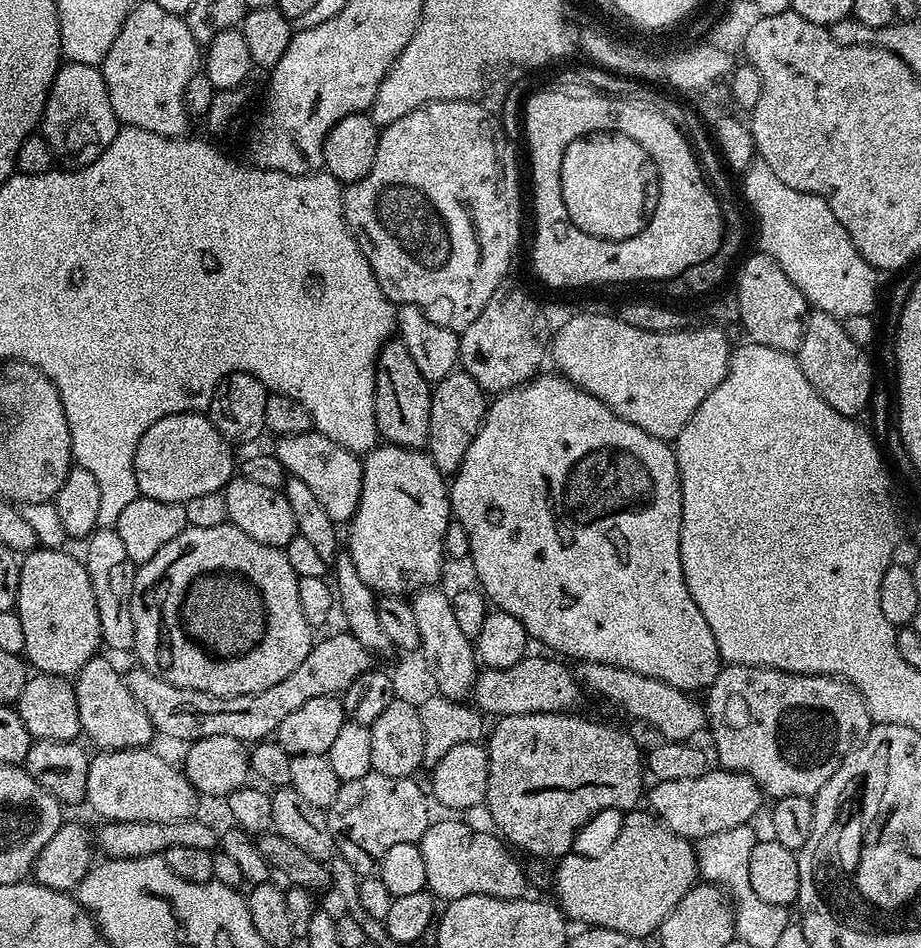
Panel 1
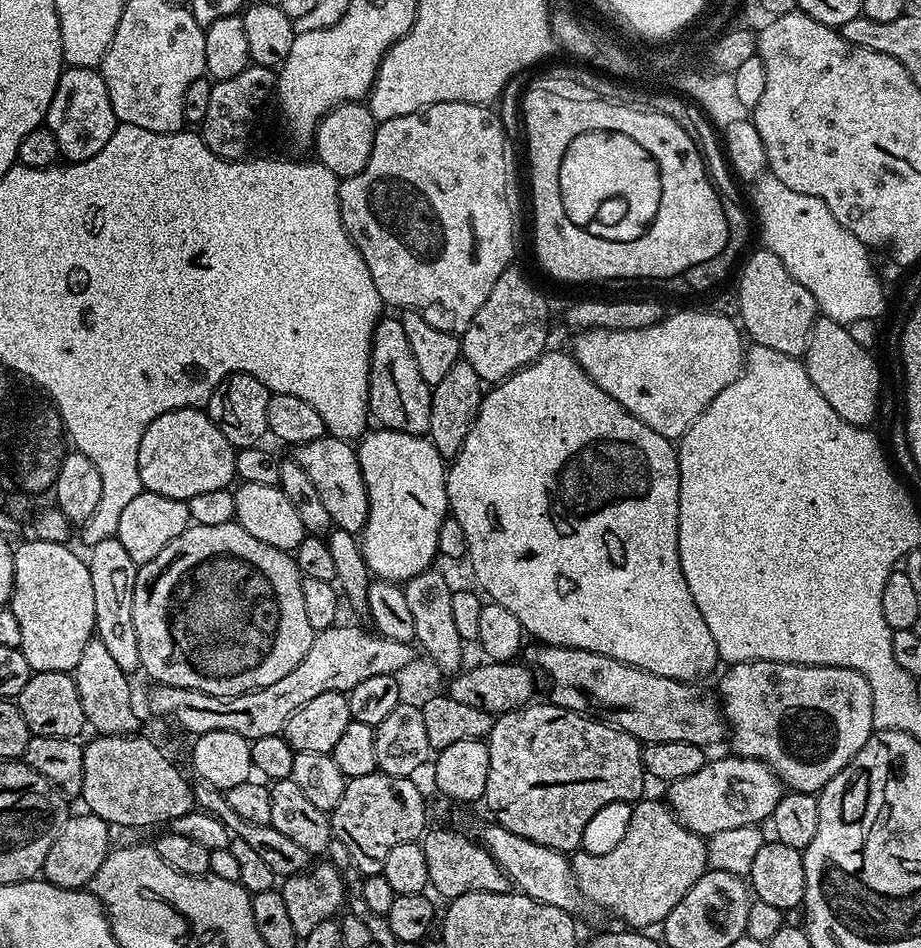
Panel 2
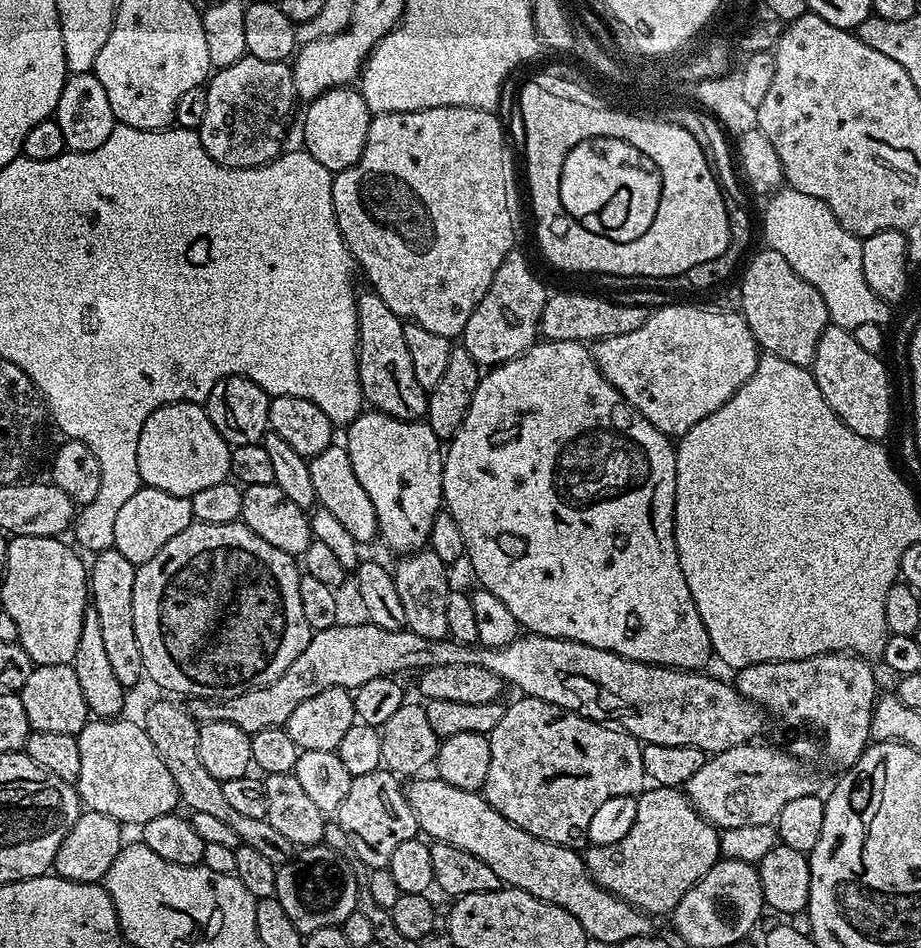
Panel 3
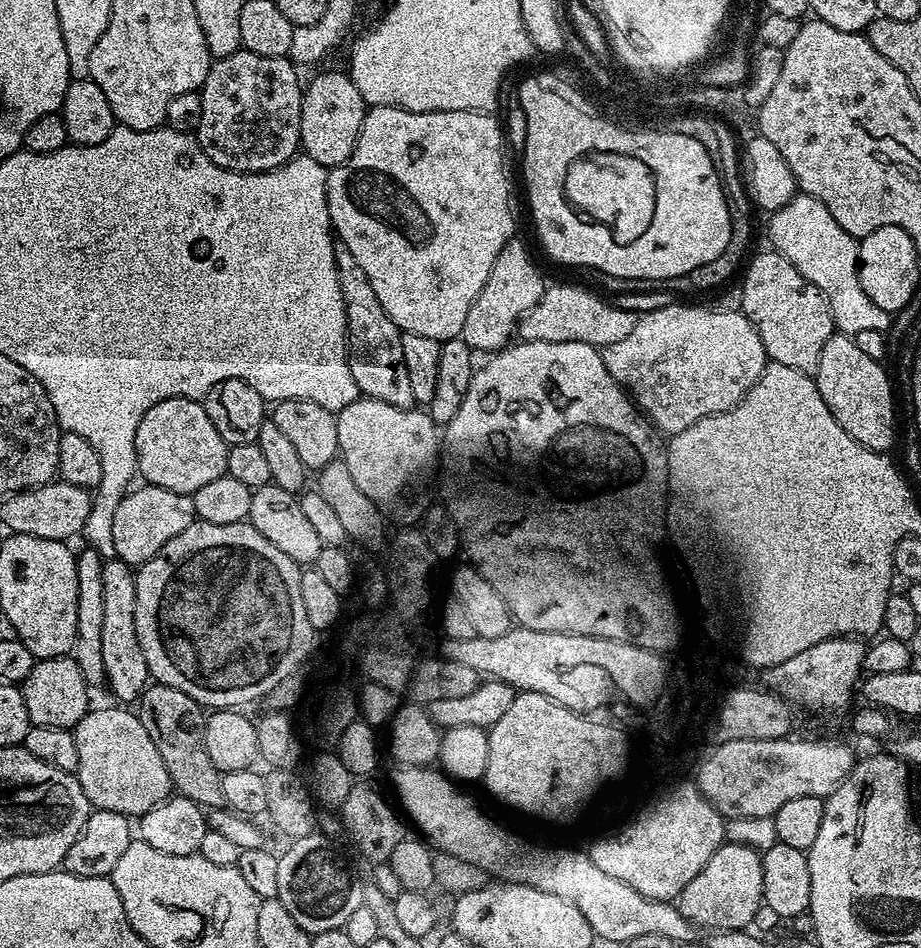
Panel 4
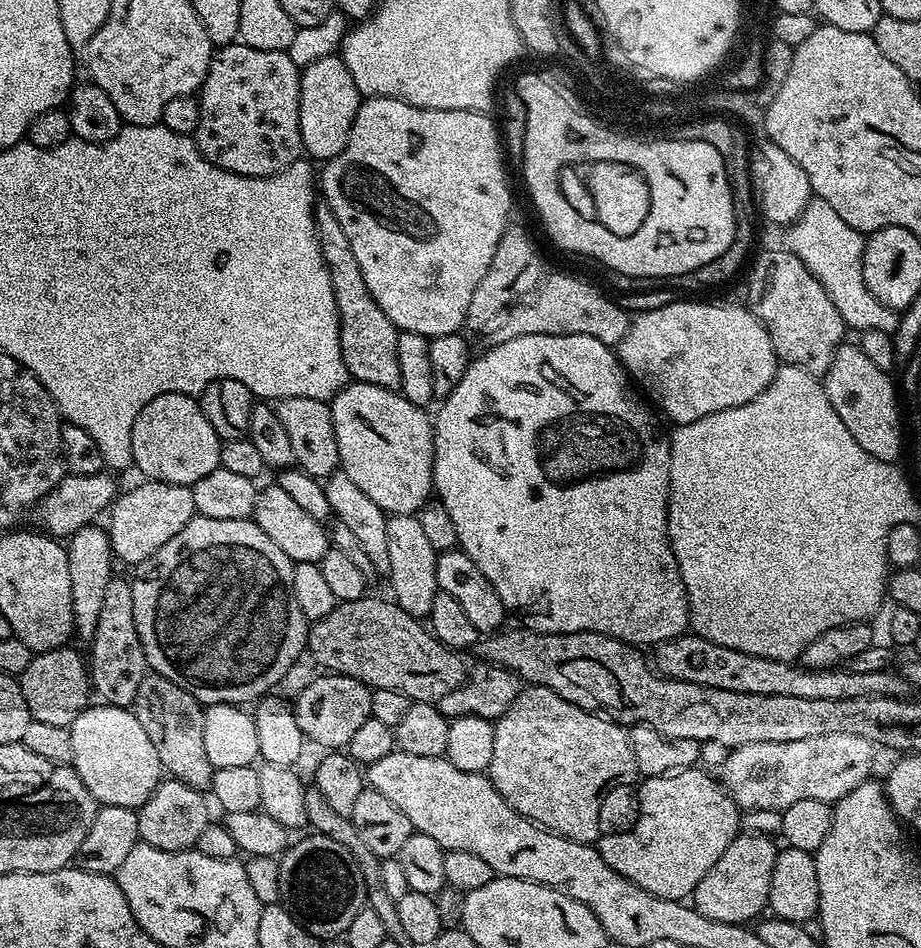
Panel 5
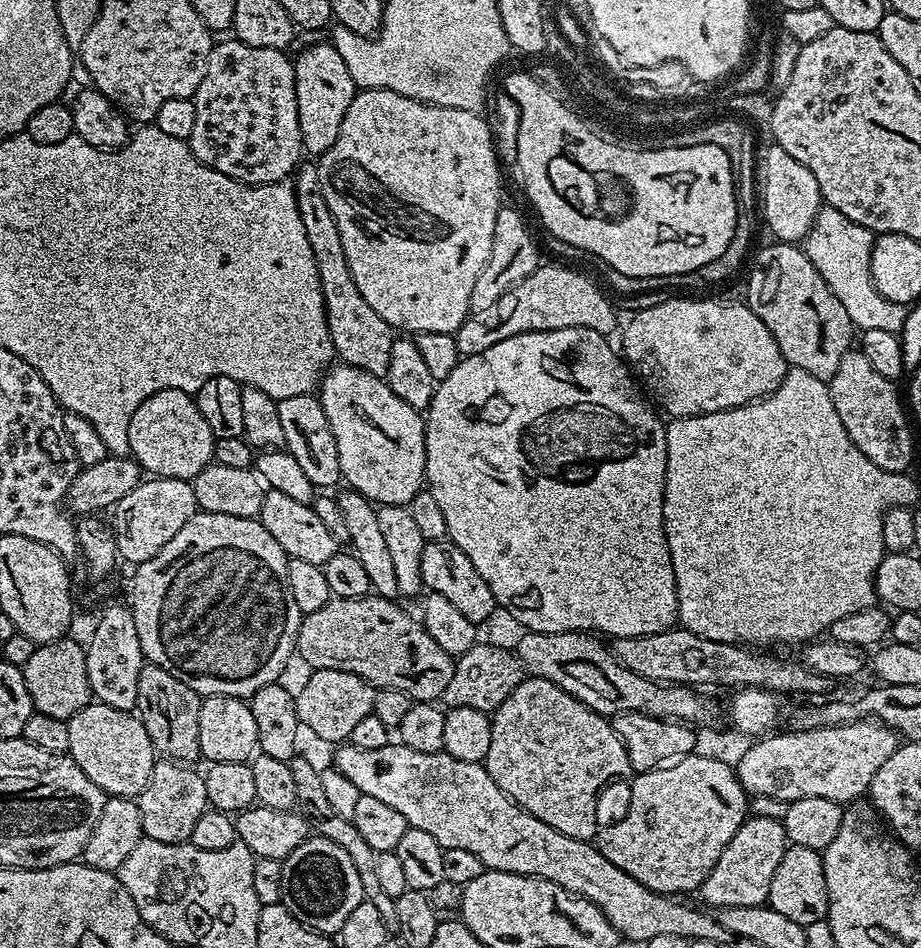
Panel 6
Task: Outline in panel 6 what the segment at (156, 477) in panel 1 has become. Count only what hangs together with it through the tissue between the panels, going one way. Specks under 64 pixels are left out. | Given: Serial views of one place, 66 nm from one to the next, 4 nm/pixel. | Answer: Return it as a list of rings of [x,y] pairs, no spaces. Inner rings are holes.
[[[158,390],[138,410],[134,410],[134,418],[130,418],[130,430],[128,431],[128,450],[133,460],[149,477],[178,478],[191,482],[206,465],[213,463],[216,455],[216,437],[210,430],[206,418],[198,410],[195,399],[189,393],[182,390]]]

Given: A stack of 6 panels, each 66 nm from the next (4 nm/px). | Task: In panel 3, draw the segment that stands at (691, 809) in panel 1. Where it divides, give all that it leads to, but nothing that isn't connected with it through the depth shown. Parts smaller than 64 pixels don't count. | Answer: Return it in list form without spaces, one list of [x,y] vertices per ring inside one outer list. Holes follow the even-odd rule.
[[[761,742],[734,746],[725,752],[709,755],[702,770],[686,782],[683,791],[703,820],[713,828],[723,830],[734,826],[762,826],[772,824],[782,806],[793,798],[813,795],[817,791],[815,771],[799,761],[791,752],[767,748]]]

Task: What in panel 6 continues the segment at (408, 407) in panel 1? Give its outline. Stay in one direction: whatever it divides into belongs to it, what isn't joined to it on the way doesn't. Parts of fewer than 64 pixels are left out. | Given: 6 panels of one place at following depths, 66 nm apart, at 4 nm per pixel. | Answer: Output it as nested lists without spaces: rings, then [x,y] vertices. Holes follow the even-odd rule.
[[[301,163],[294,173],[294,187],[298,214],[302,218],[302,226],[306,230],[306,238],[310,238],[310,250],[314,250],[314,262],[318,266],[318,276],[322,282],[322,296],[326,310],[326,322],[332,339],[332,351],[343,363],[354,366],[358,370],[366,370],[375,376],[387,377],[390,366],[390,346],[394,339],[394,329],[366,303],[366,298],[358,291],[354,276],[350,274],[350,266],[346,262],[346,250],[342,250],[342,234],[338,234],[338,226],[330,214],[330,206],[326,206],[326,198],[322,198],[322,182],[318,178],[316,164]]]

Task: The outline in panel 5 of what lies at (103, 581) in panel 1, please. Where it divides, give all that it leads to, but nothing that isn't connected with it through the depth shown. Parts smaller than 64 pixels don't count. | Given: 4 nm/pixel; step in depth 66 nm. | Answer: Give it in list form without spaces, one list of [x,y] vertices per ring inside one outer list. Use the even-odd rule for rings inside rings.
[[[114,578],[110,586],[106,586],[106,598],[102,602],[102,611],[98,614],[98,626],[94,630],[90,648],[90,684],[95,695],[97,692],[99,699],[105,704],[131,709],[136,702],[138,686],[149,667],[142,642],[138,638],[138,630],[134,626],[134,598],[132,585],[127,579]]]

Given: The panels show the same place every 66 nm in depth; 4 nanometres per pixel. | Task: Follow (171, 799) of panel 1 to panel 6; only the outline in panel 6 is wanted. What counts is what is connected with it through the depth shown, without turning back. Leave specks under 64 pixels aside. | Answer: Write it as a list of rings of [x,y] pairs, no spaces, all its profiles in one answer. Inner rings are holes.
[[[89,702],[68,721],[70,746],[67,754],[82,768],[90,782],[104,791],[105,797],[139,797],[150,782],[150,774],[158,761],[156,747],[152,745],[146,726],[132,712],[114,710],[99,702]]]

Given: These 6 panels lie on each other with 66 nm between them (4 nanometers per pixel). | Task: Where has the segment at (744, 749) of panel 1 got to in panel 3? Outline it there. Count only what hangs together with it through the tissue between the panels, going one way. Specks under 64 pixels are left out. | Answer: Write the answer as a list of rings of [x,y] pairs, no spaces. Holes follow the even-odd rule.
[[[828,652],[824,656],[801,660],[762,662],[739,669],[735,673],[734,687],[745,700],[759,706],[784,727],[784,736],[788,739],[787,751],[797,760],[809,766],[840,763],[847,766],[863,754],[872,734],[872,710],[876,706],[878,691],[876,672],[868,664],[871,663],[865,657],[846,652]]]

